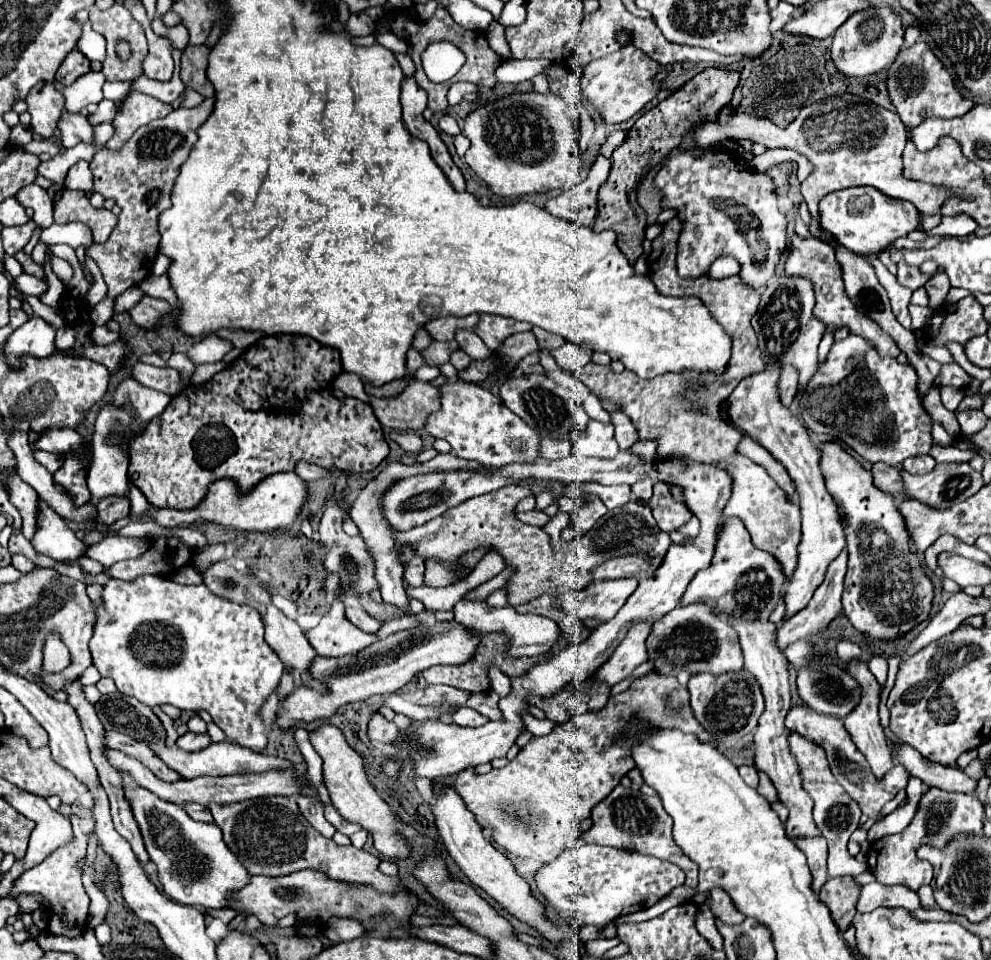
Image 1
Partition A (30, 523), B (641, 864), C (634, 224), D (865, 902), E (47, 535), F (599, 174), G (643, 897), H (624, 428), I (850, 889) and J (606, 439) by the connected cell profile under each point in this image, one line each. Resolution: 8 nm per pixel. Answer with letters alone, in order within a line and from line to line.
A
B G
C
D
E
F
H
I
J

